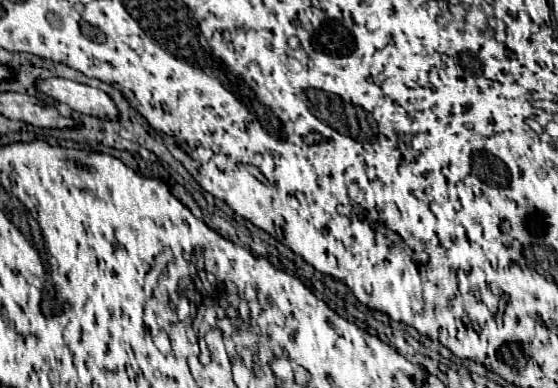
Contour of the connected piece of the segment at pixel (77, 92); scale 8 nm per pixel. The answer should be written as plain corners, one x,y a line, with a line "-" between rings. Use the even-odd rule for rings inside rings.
61,77
37,81
37,87
49,97
53,97
55,101
65,103
69,109
77,113
93,115
103,121
117,121
121,115
117,105
111,101
111,97
101,89
81,85
69,79
61,79

